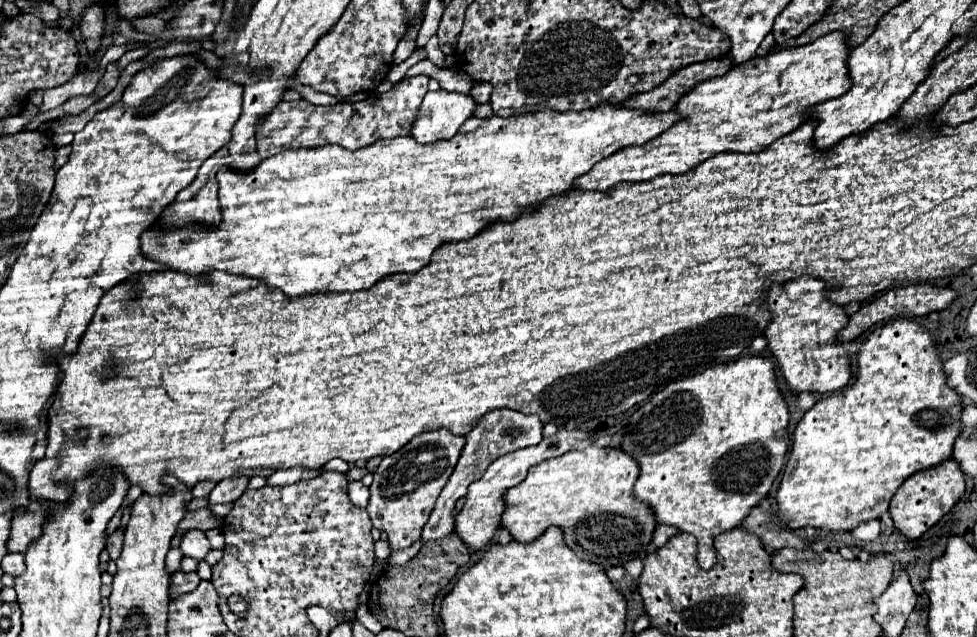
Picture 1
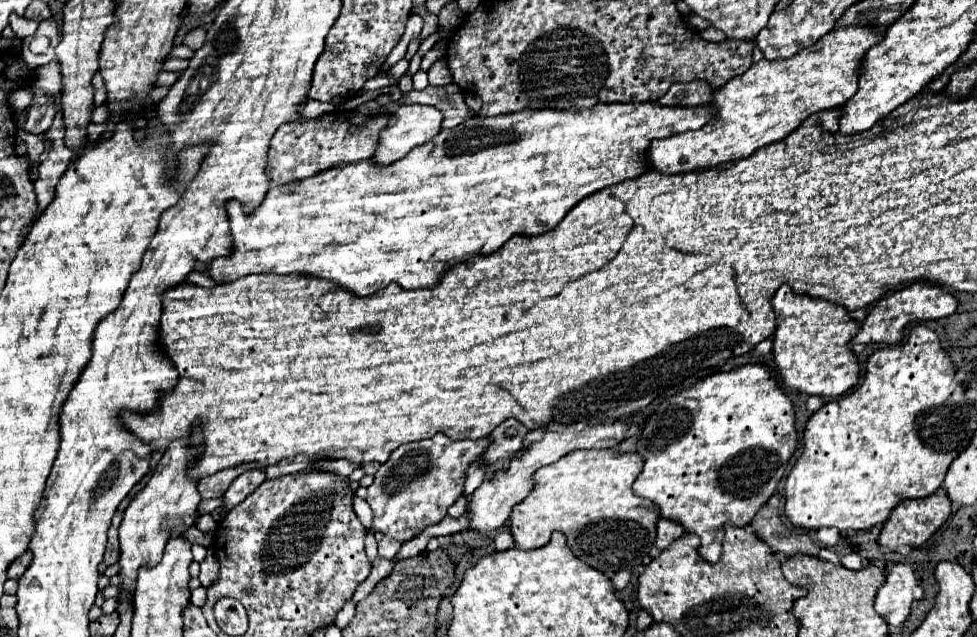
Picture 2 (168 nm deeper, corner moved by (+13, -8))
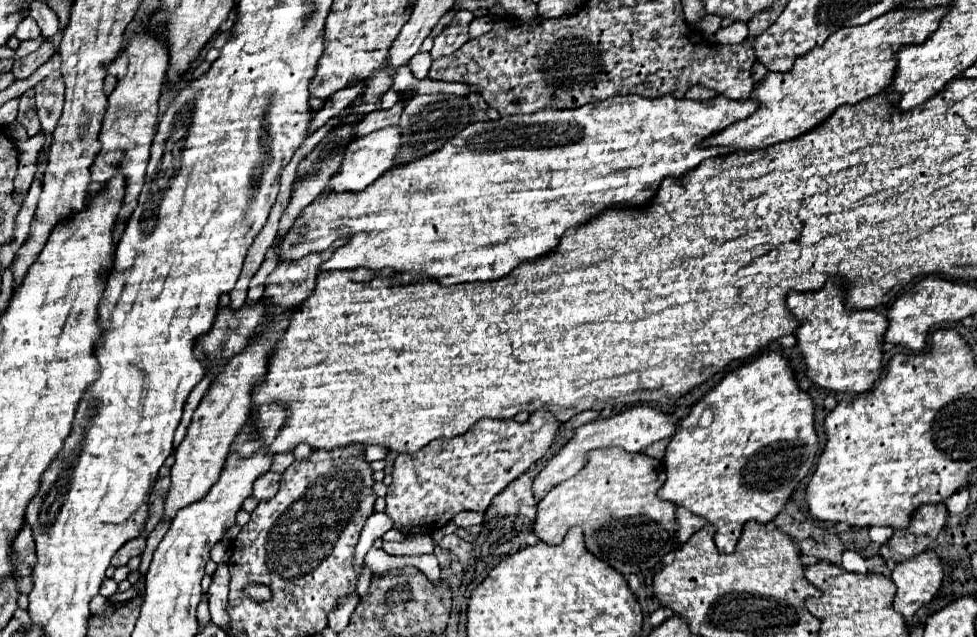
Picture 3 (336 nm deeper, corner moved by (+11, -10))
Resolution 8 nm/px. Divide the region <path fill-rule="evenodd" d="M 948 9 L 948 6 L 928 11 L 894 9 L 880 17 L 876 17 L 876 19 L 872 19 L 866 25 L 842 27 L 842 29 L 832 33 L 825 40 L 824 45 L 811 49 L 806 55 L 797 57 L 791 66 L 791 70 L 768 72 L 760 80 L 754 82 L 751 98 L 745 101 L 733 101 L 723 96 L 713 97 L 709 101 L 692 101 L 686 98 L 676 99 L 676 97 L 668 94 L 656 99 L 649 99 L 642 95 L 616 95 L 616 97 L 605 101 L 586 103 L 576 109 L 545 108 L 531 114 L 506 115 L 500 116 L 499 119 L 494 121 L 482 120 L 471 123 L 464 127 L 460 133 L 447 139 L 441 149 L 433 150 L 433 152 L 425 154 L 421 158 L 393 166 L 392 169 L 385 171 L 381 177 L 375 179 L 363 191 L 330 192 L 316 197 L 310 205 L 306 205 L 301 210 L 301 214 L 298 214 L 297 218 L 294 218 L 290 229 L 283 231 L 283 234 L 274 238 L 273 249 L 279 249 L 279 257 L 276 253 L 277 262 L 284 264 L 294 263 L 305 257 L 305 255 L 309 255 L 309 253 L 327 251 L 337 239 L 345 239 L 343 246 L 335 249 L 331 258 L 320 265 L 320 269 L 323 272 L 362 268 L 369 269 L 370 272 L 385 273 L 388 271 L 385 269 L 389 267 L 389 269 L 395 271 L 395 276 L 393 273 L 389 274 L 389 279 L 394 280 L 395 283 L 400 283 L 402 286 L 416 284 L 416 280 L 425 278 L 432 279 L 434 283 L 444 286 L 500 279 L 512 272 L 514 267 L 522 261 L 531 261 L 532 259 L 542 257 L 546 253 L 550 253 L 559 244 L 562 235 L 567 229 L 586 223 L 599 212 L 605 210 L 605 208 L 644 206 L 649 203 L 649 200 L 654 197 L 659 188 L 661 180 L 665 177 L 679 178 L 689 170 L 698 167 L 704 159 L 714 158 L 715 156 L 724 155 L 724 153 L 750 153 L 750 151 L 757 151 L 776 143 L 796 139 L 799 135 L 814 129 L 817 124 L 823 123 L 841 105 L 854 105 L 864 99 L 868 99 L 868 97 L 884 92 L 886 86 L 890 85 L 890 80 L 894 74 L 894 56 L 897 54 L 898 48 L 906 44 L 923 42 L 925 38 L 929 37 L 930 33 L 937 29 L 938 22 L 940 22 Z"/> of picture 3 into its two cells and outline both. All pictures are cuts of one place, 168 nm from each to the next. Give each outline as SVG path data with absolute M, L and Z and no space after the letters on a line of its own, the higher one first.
M948 6L934 8L928 11L918 11L918 9L894 9L884 13L870 23L863 26L842 27L832 33L825 40L824 45L811 49L806 55L797 57L791 70L784 72L768 72L760 80L754 82L751 98L757 103L757 109L746 119L736 121L728 125L725 129L703 139L698 144L703 147L712 146L724 149L725 153L732 154L738 152L750 153L758 149L770 147L770 145L796 139L799 135L811 131L817 124L823 123L841 105L854 105L884 92L886 86L890 85L890 80L894 74L894 56L898 48L906 44L918 44L923 42L929 34L938 27L943 15L946 14Z
M616 95L605 101L586 103L576 109L555 109L545 108L531 114L517 114L500 116L499 119L491 121L477 121L464 127L460 133L450 137L442 145L441 149L433 150L421 158L401 163L393 166L389 171L385 171L371 185L363 191L330 192L321 194L313 200L310 205L306 205L294 218L290 229L283 231L283 234L274 238L273 249L279 249L279 257L276 253L278 263L294 263L299 259L309 255L309 253L321 253L327 251L337 239L345 239L342 247L335 249L330 259L327 259L320 269L325 271L333 270L355 270L369 269L370 272L385 273L389 269L395 271L389 274L389 279L402 286L416 284L418 279L432 279L438 285L450 286L458 283L475 281L490 281L505 277L512 272L516 265L522 261L531 261L550 253L559 244L562 235L569 228L577 227L595 217L599 212L608 207L618 206L644 206L654 197L661 180L665 177L681 177L689 170L695 169L701 161L715 156L724 155L725 150L712 146L703 147L698 143L719 131L732 125L736 121L746 119L757 109L756 101L753 98L745 101L733 101L723 96L713 97L709 101L692 101L691 99L676 99L671 95L663 95L656 99L649 99L642 95Z

